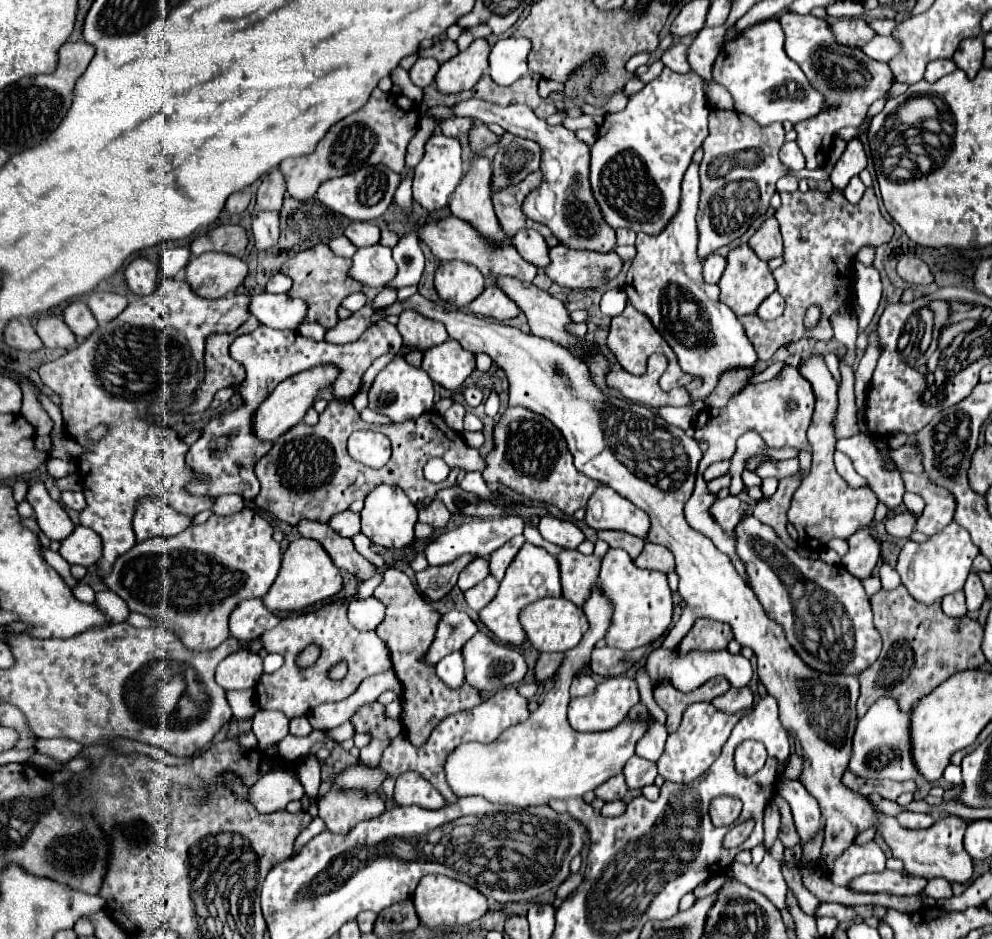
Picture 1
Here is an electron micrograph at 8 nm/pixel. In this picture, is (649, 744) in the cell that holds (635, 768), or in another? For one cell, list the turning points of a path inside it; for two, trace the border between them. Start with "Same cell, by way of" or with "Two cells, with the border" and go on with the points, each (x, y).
Two cells, with the border (635, 754), (638, 755), (638, 757), (642, 757), (642, 759), (652, 761), (653, 764), (657, 764)

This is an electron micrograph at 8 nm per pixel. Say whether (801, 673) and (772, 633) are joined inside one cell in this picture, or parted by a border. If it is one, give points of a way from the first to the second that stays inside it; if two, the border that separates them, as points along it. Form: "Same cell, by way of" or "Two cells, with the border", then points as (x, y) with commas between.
Same cell, by way of (773, 641)

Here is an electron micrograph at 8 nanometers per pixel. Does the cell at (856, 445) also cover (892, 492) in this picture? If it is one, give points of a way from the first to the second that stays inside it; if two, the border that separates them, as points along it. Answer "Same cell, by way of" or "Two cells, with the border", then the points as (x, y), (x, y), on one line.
Same cell, by way of (883, 491)

